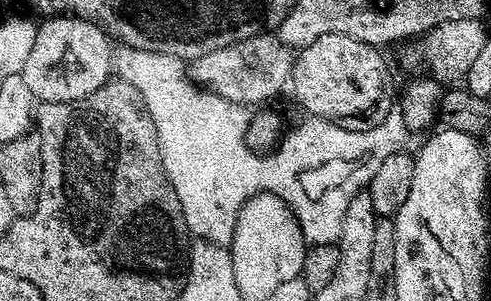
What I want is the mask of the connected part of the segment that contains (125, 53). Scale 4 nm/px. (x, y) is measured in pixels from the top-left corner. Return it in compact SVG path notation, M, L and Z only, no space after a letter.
M123 46L116 55L117 74L123 75L125 82L136 92L142 101L151 121L156 125L158 144L162 150L162 168L166 170L166 180L174 187L180 201L182 216L187 232L207 243L228 245L234 236L234 226L240 209L256 194L274 192L286 200L298 220L298 228L307 244L337 244L342 232L342 222L346 203L334 203L338 190L353 177L357 171L371 172L392 152L405 148L412 138L401 110L391 110L389 115L373 124L371 131L353 131L353 126L338 121L310 117L306 122L294 127L281 136L276 149L269 153L259 153L246 143L246 132L250 127L252 115L245 106L226 100L214 91L199 86L188 74L188 67L174 55L152 53L144 49Z

